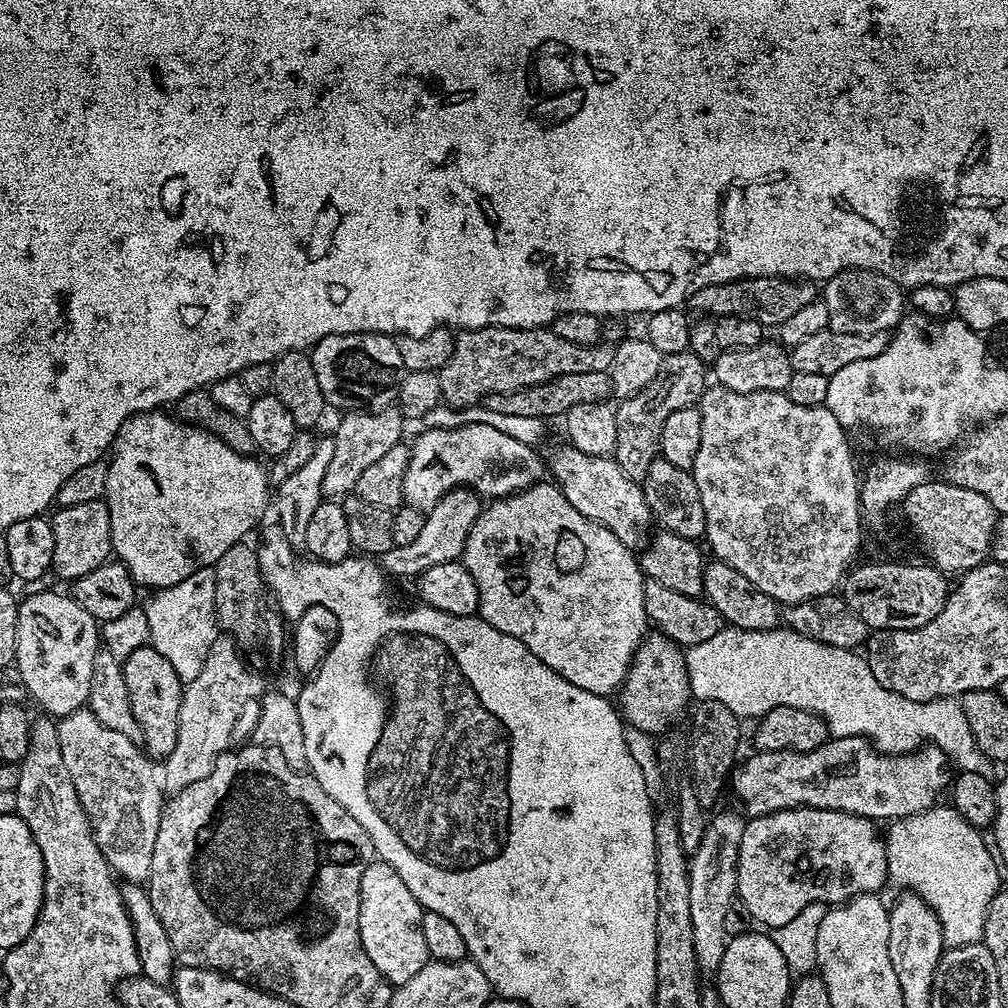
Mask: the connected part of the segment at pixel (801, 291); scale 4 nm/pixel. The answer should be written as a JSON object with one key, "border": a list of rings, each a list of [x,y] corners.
{"border":[[[763,276],[725,284],[711,284],[695,292],[686,304],[693,313],[702,312],[698,314],[708,318],[745,316],[765,326],[771,324],[779,326],[782,322],[786,322],[786,318],[791,318],[798,310],[802,310],[802,306],[810,306],[810,302],[816,299],[818,299],[818,288],[815,283],[783,276]]]}

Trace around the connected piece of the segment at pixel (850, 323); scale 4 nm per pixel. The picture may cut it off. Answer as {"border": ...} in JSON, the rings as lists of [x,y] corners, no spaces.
{"border":[[[848,268],[823,281],[822,299],[830,310],[827,331],[838,334],[891,333],[905,319],[906,292],[894,278],[861,268]]]}

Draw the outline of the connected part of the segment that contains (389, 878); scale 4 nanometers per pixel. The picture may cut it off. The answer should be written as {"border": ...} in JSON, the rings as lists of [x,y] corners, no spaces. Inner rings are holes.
{"border":[[[377,858],[370,866],[366,866],[366,874],[362,874],[362,890],[360,891],[360,937],[362,946],[378,966],[378,970],[395,986],[410,982],[422,966],[429,962],[426,950],[426,938],[422,938],[422,918],[424,909],[406,890],[406,882],[398,878],[398,870]]]}

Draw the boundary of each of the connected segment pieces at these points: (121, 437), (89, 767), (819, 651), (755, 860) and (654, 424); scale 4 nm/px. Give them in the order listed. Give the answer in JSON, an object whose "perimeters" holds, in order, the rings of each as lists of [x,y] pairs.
{"perimeters":[[[[164,410],[140,412],[136,416],[131,416],[126,422],[122,422],[116,440],[110,449],[106,494],[104,495],[104,500],[110,510],[110,532],[112,533],[112,551],[115,559],[128,567],[132,579],[136,581],[137,585],[144,587],[145,584],[148,590],[169,588],[182,582],[182,578],[190,578],[190,574],[194,574],[199,568],[211,568],[216,565],[218,558],[222,558],[222,554],[226,554],[226,550],[230,550],[230,546],[241,543],[247,537],[244,535],[252,527],[255,529],[261,523],[259,520],[263,518],[264,511],[267,508],[269,511],[270,508],[270,476],[265,465],[263,468],[256,458],[243,456],[230,450],[230,446],[223,444],[214,434],[201,428],[195,428],[193,424],[177,420],[175,415],[168,413],[167,416],[166,413],[167,411]]],[[[86,706],[69,716],[59,717],[56,729],[58,746],[62,746],[62,762],[66,762],[70,782],[74,782],[74,790],[108,867],[125,881],[147,881],[160,815],[166,803],[157,769],[156,772],[152,769],[153,761],[141,751],[137,741],[118,734],[118,730],[110,730],[110,726],[102,726]]],[[[726,626],[707,642],[691,645],[684,657],[695,699],[722,702],[722,706],[730,706],[738,717],[759,718],[767,709],[794,706],[821,716],[833,737],[862,736],[872,741],[872,747],[881,754],[914,752],[925,742],[931,742],[944,751],[955,767],[957,764],[960,772],[979,772],[989,767],[990,761],[976,748],[970,722],[966,722],[966,714],[962,714],[959,699],[931,700],[925,704],[910,702],[910,698],[886,690],[886,686],[874,678],[867,659],[859,651],[814,642],[814,638],[806,638],[787,626],[771,628],[769,632]]],[[[787,808],[765,816],[753,816],[744,825],[742,846],[738,854],[736,894],[750,910],[753,921],[765,929],[786,926],[800,911],[811,904],[843,906],[856,896],[879,893],[888,878],[888,845],[885,837],[876,833],[877,821],[838,810],[817,808]]],[[[692,351],[665,356],[650,386],[642,389],[638,394],[629,396],[626,400],[619,401],[616,408],[618,442],[614,459],[630,479],[642,482],[650,470],[650,462],[654,462],[660,456],[660,435],[666,418],[670,418],[674,410],[699,405],[700,397],[703,396],[706,387],[704,371],[706,365]]]]}

